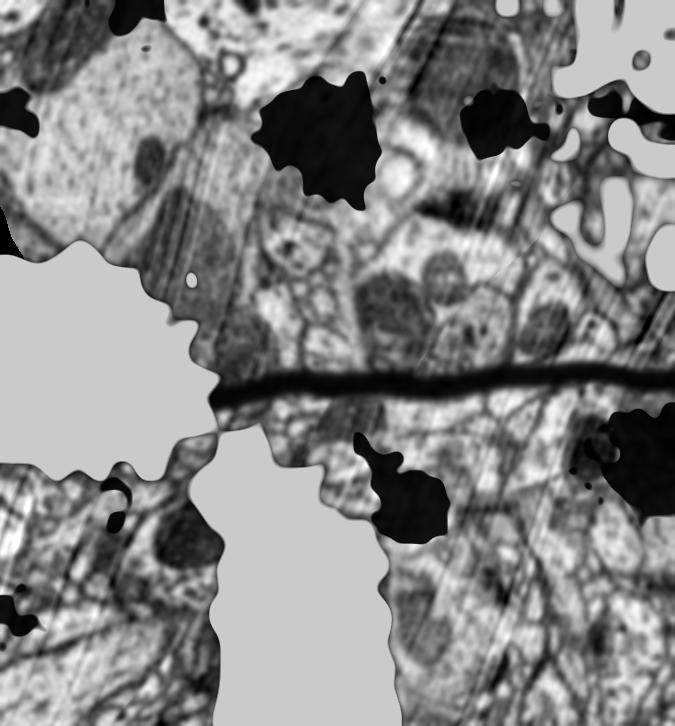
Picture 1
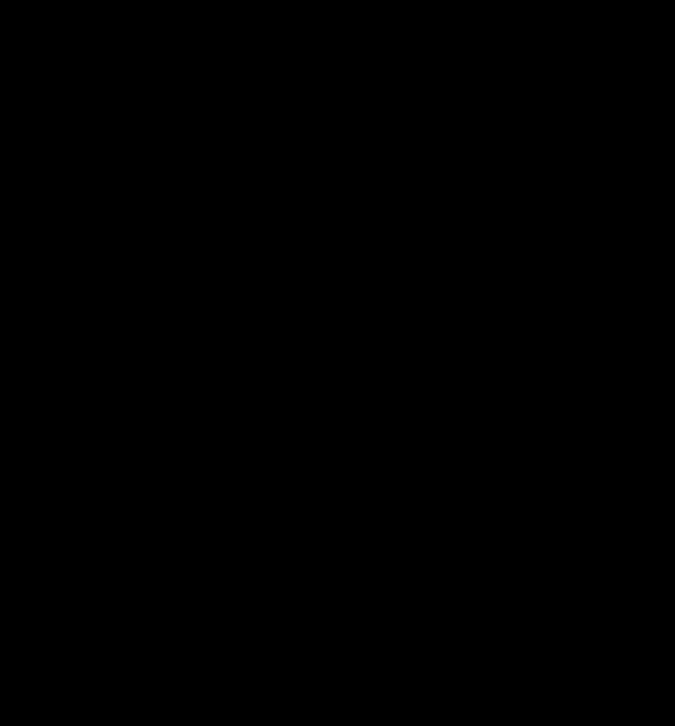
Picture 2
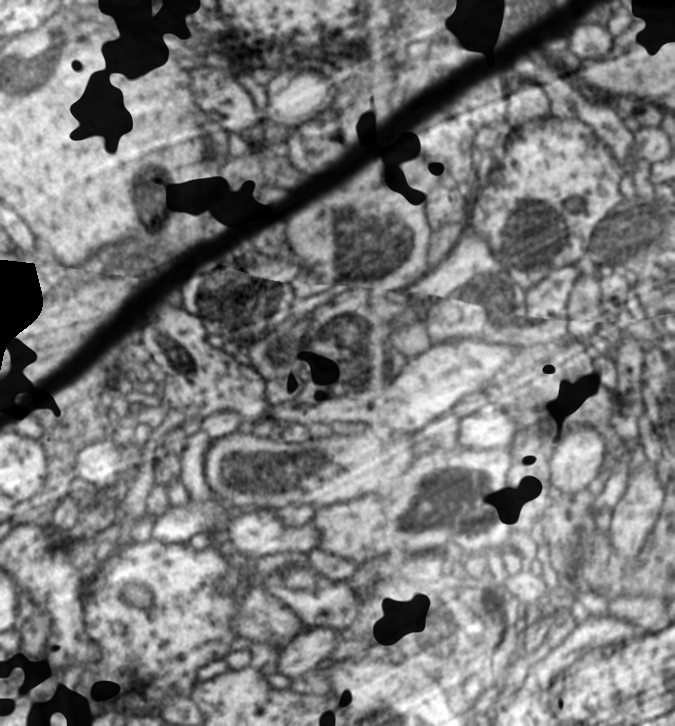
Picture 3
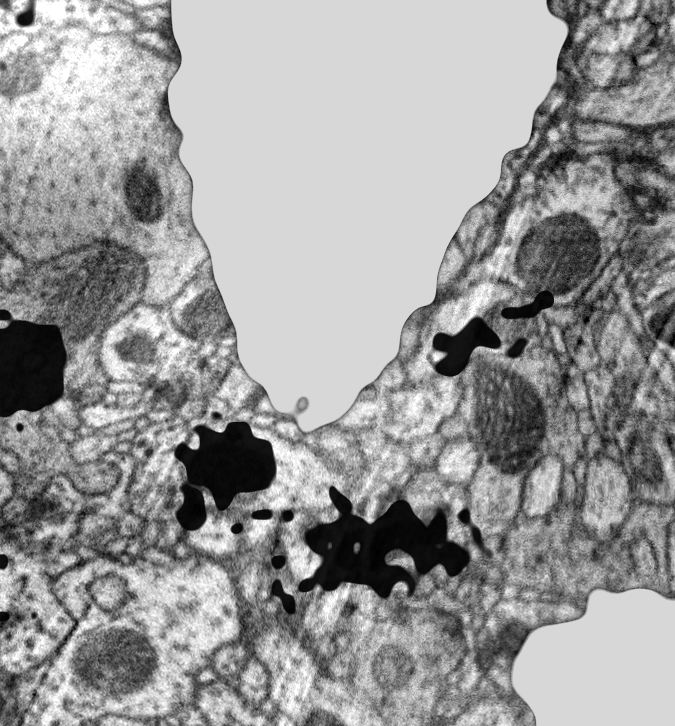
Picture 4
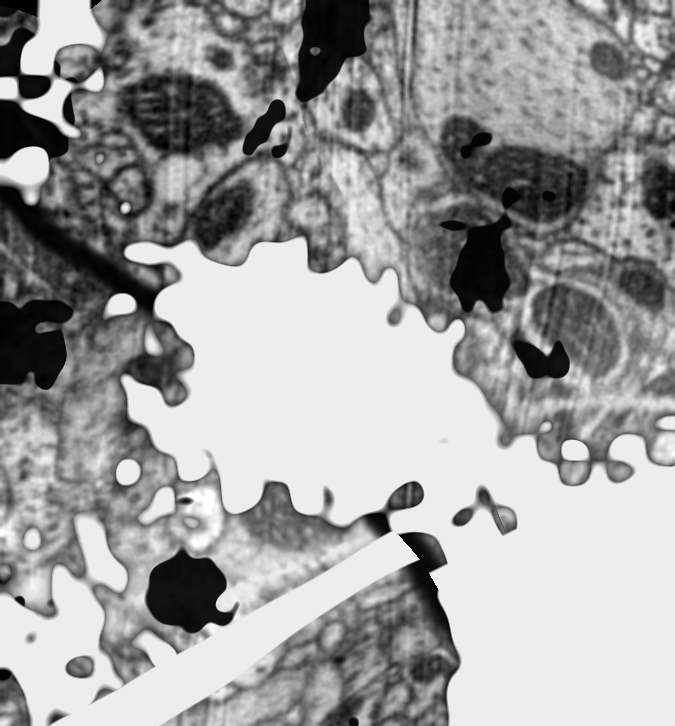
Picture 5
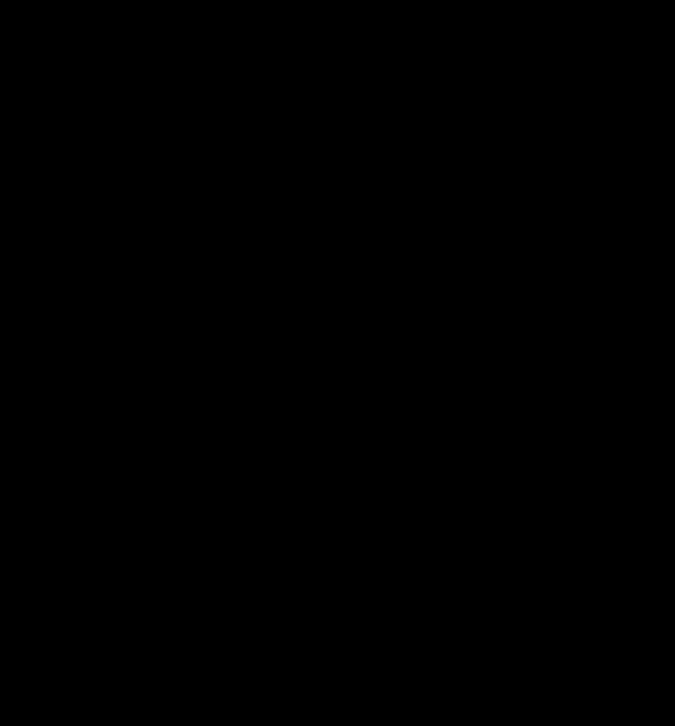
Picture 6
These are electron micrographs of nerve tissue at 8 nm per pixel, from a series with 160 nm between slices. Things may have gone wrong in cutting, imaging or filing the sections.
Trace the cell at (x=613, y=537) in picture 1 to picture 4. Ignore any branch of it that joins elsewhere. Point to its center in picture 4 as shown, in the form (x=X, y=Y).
(x=606, y=499)

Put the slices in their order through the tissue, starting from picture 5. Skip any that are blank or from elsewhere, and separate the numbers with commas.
5, 4, 3, 1

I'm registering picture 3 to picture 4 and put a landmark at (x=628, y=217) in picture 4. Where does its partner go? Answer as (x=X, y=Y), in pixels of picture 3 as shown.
(x=596, y=199)

